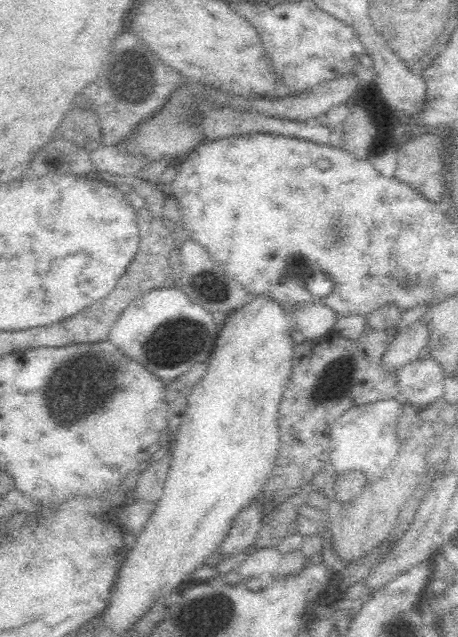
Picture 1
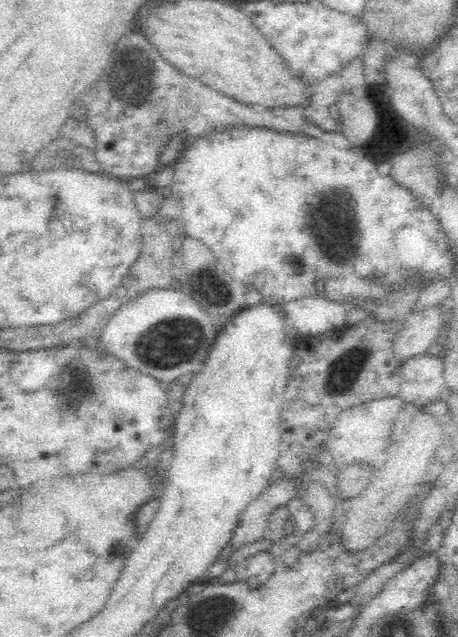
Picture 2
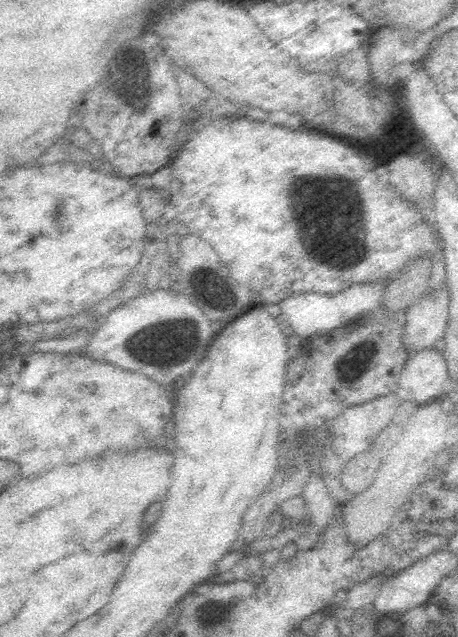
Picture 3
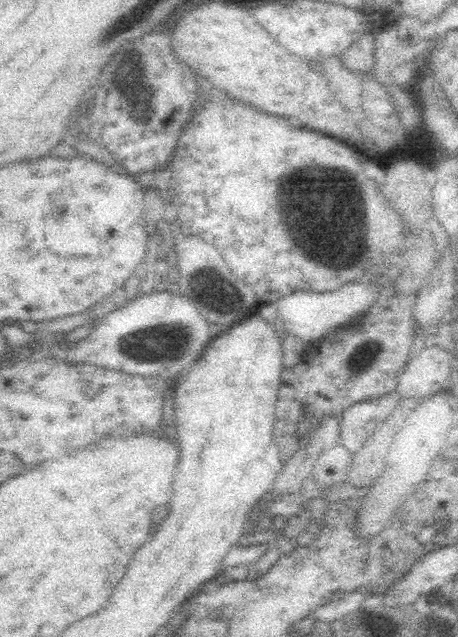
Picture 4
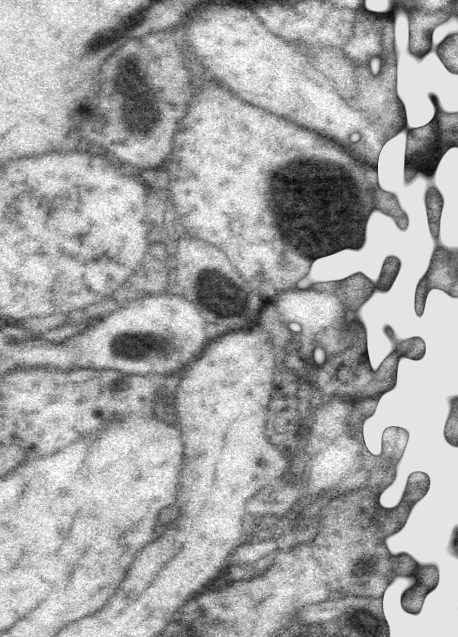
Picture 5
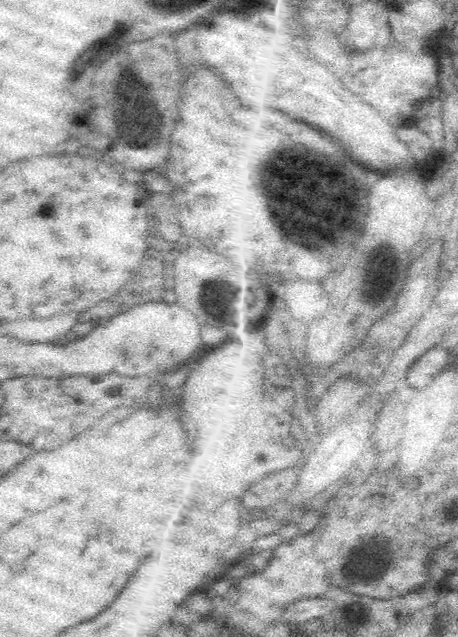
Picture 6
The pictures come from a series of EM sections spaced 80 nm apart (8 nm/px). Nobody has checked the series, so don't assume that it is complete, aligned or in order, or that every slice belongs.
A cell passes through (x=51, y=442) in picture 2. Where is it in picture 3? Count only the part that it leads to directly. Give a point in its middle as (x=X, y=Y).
(x=36, y=409)

